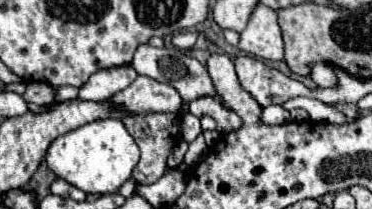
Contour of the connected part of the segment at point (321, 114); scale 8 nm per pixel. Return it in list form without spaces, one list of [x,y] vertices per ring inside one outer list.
[[[299,96],[299,98],[291,98],[283,104],[285,110],[293,110],[293,108],[303,108],[309,112],[311,120],[315,122],[331,122],[331,124],[339,124],[339,122],[347,122],[349,118],[345,118],[343,114],[339,114],[333,106],[327,106],[319,100],[313,100],[313,98],[305,98],[305,96]]]

